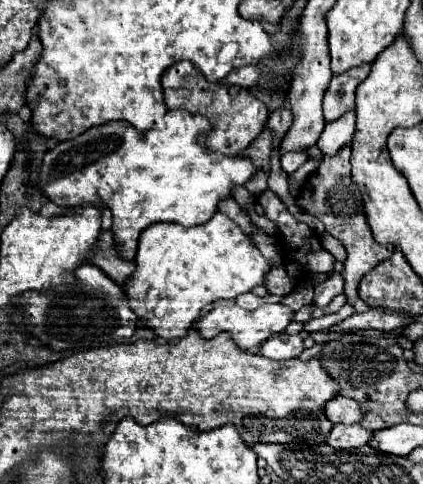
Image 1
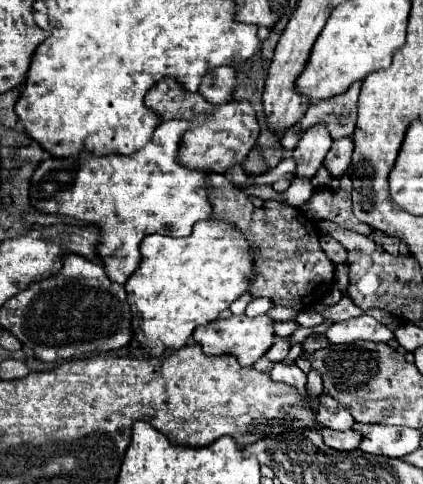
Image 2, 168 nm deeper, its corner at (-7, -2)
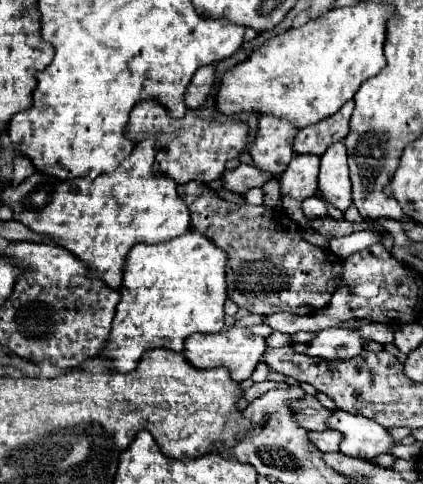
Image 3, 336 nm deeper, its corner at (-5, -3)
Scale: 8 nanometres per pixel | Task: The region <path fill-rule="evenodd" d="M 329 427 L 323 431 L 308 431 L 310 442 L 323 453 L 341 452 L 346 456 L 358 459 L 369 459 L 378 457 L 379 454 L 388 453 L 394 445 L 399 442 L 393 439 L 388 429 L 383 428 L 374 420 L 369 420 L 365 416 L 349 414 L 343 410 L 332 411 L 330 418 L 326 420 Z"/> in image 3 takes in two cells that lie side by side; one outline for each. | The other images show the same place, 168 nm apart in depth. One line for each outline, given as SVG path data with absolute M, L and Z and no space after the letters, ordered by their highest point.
M339 409L332 411L326 426L342 434L339 452L351 458L371 460L399 444L388 429L374 420Z
M334 429L308 431L308 439L310 439L310 442L323 453L338 452L342 438L342 434L334 431Z

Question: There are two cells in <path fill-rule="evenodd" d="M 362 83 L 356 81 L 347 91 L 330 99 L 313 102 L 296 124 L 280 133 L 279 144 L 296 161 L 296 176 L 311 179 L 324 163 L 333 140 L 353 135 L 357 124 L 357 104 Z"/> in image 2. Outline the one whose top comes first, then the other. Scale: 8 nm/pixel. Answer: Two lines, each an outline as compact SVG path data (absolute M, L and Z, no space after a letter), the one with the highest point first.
M356 81L347 91L330 99L313 102L296 124L280 133L279 144L286 154L294 151L298 140L315 123L325 123L333 140L353 135L357 124L357 104L362 83Z
M315 123L304 131L296 148L290 153L296 161L296 176L307 179L314 177L324 163L332 143L332 136L325 123Z

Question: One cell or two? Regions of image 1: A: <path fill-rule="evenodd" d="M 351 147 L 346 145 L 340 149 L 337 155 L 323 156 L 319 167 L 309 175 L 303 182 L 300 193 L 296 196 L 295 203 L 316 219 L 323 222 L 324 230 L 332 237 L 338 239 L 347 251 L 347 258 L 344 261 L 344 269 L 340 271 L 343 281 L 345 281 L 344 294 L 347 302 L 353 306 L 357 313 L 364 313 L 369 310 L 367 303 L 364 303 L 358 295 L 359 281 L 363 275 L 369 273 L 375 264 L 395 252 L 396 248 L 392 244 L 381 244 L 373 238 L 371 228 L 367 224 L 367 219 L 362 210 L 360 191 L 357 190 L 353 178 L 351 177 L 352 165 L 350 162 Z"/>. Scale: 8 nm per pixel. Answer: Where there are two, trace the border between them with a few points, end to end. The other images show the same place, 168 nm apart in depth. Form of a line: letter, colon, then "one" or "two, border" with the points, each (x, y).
A: one

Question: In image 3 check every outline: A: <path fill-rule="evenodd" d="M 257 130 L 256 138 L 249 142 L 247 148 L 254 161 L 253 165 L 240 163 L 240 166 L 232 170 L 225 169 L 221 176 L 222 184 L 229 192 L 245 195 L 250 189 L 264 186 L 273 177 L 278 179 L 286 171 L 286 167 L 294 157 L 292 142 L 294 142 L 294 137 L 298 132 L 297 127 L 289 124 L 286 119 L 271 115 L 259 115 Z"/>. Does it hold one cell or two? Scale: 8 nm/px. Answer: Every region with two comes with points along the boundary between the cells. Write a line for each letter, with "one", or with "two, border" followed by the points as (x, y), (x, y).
A: two, border (253, 166), (263, 170), (273, 176)

